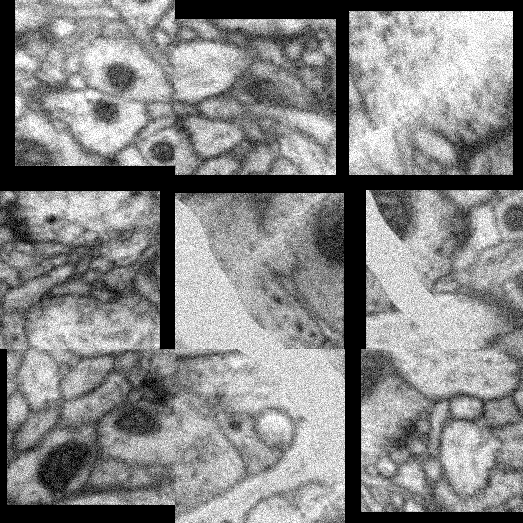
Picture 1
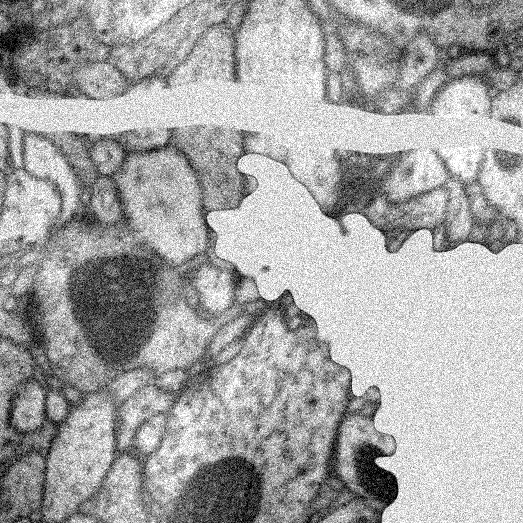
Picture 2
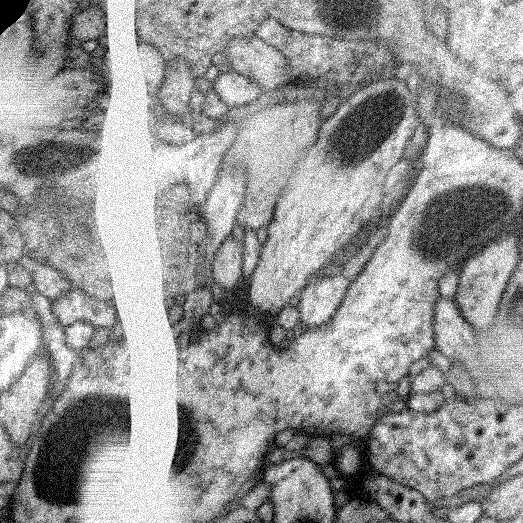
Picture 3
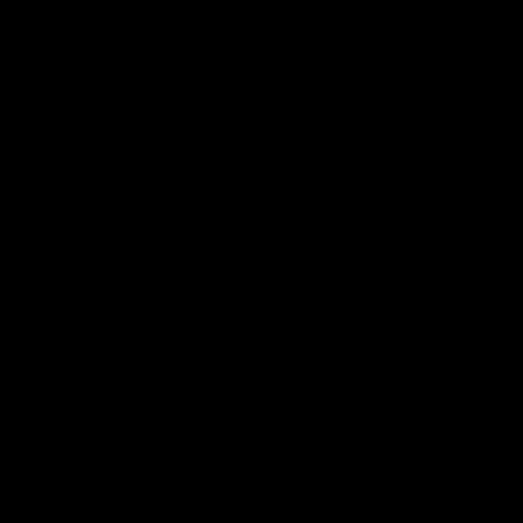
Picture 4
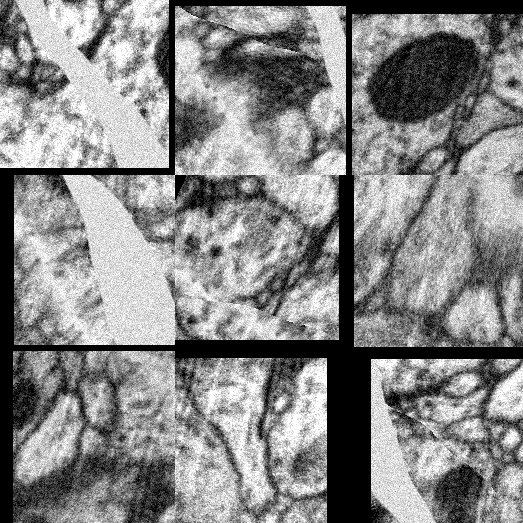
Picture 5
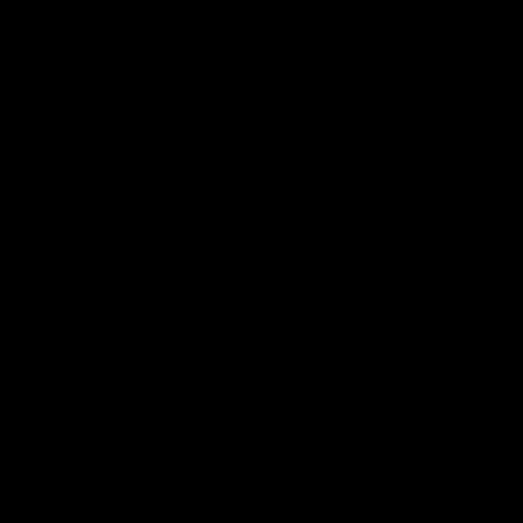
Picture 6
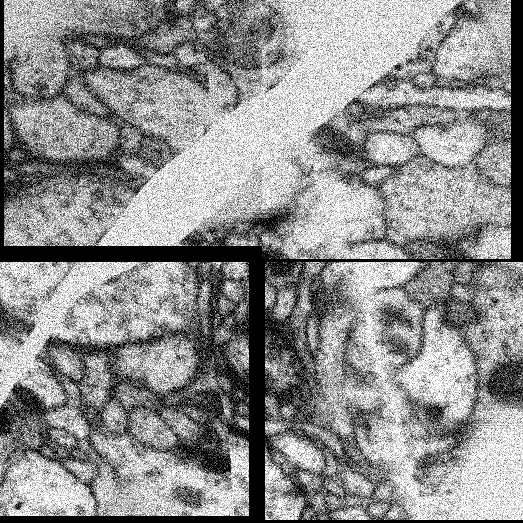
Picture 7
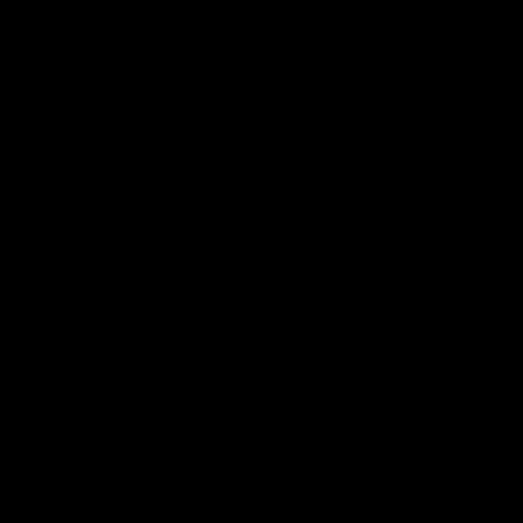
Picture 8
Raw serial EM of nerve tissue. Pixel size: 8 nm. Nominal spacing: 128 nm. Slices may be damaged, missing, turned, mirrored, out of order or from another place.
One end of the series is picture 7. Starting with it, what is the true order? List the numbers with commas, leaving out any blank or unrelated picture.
7, 1, 2, 5, 3

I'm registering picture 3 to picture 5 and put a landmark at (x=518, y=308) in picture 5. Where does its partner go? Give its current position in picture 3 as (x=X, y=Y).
(x=201, y=94)

